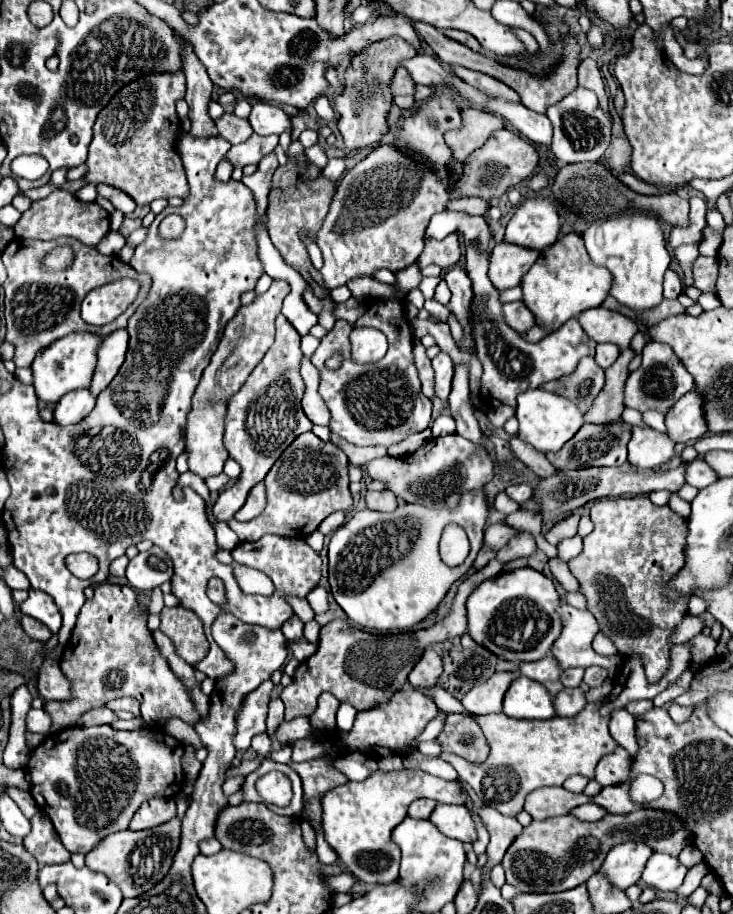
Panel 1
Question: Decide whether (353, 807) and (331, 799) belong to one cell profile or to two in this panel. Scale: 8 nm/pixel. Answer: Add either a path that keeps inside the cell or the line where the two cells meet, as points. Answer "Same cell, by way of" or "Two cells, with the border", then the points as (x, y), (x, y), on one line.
Same cell, by way of (335, 803)

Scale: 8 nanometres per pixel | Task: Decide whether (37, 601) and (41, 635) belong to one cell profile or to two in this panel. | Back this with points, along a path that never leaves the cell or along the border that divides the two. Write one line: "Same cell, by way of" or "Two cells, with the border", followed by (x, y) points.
Two cells, with the border (24, 615), (31, 616), (32, 618), (35, 618), (36, 620), (43, 622), (50, 629), (50, 632), (53, 635)

